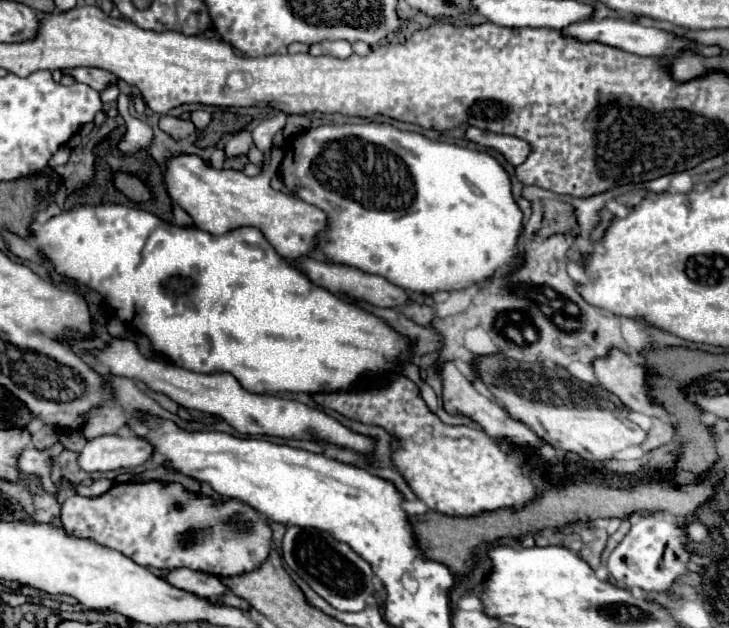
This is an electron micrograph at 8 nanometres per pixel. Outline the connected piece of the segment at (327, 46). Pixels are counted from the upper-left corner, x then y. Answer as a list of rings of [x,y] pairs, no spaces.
[[[320,41],[310,45],[310,55],[332,55],[344,59],[352,55],[352,45],[348,41]]]

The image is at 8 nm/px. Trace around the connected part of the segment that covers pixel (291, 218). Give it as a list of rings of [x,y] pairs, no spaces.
[[[283,147],[274,148],[270,165],[256,177],[248,177],[234,169],[214,169],[202,157],[192,153],[172,155],[164,161],[164,183],[168,195],[194,219],[196,227],[212,231],[212,235],[222,235],[228,227],[252,225],[262,231],[262,235],[282,257],[292,261],[310,253],[316,243],[316,235],[326,227],[326,213],[314,205],[306,205],[294,195],[274,191],[270,187],[283,152]]]

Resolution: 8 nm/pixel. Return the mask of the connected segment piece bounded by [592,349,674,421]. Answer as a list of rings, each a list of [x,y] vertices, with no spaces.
[[[610,349],[606,357],[594,359],[592,367],[598,383],[606,391],[614,393],[628,409],[664,421],[674,421],[674,417],[670,417],[664,407],[652,407],[652,403],[644,399],[644,367],[632,361],[620,349]]]

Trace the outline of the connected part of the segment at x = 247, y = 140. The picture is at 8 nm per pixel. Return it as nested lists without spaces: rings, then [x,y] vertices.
[[[240,131],[236,133],[228,145],[226,145],[226,157],[236,157],[236,155],[244,155],[248,153],[248,149],[252,147],[252,137],[248,131]]]

